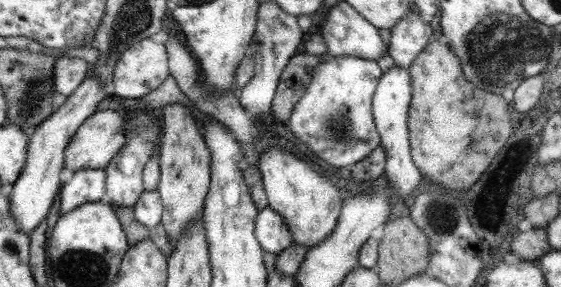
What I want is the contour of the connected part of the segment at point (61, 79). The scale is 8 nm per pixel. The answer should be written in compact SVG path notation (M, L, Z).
M58 56L53 68L53 88L56 94L71 96L86 77L89 65L83 59Z

